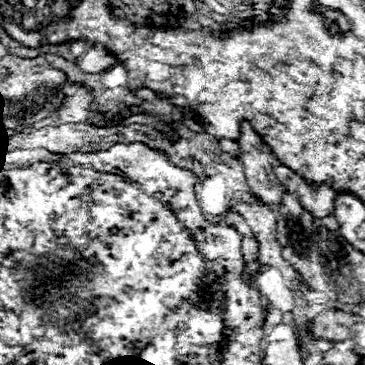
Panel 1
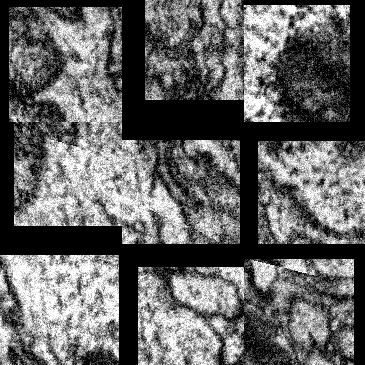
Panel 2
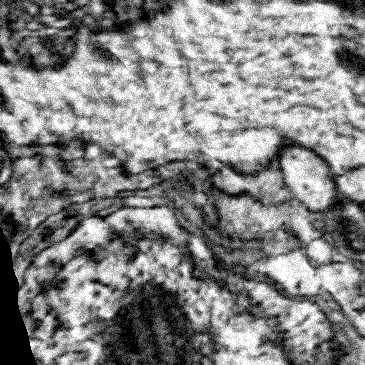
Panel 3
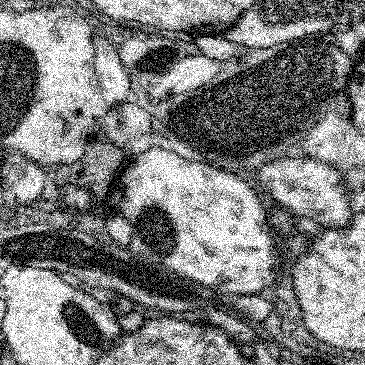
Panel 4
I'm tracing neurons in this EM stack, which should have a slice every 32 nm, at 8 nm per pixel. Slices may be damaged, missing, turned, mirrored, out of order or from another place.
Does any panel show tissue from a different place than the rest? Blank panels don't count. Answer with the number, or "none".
4

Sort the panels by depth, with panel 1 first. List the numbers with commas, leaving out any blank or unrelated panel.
1, 2, 3

